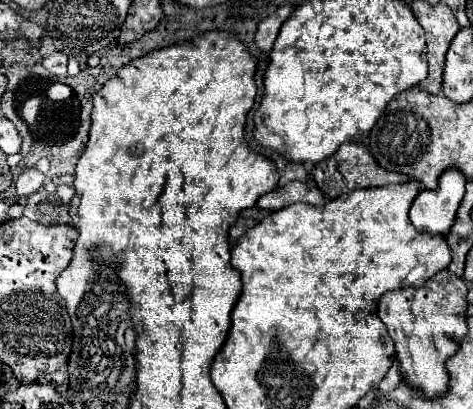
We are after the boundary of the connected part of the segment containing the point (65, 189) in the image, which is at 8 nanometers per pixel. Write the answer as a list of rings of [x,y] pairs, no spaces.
[[[58,185],[56,189],[40,189],[28,197],[24,205],[24,215],[40,225],[68,225],[70,223],[70,199],[74,189],[70,185]]]

